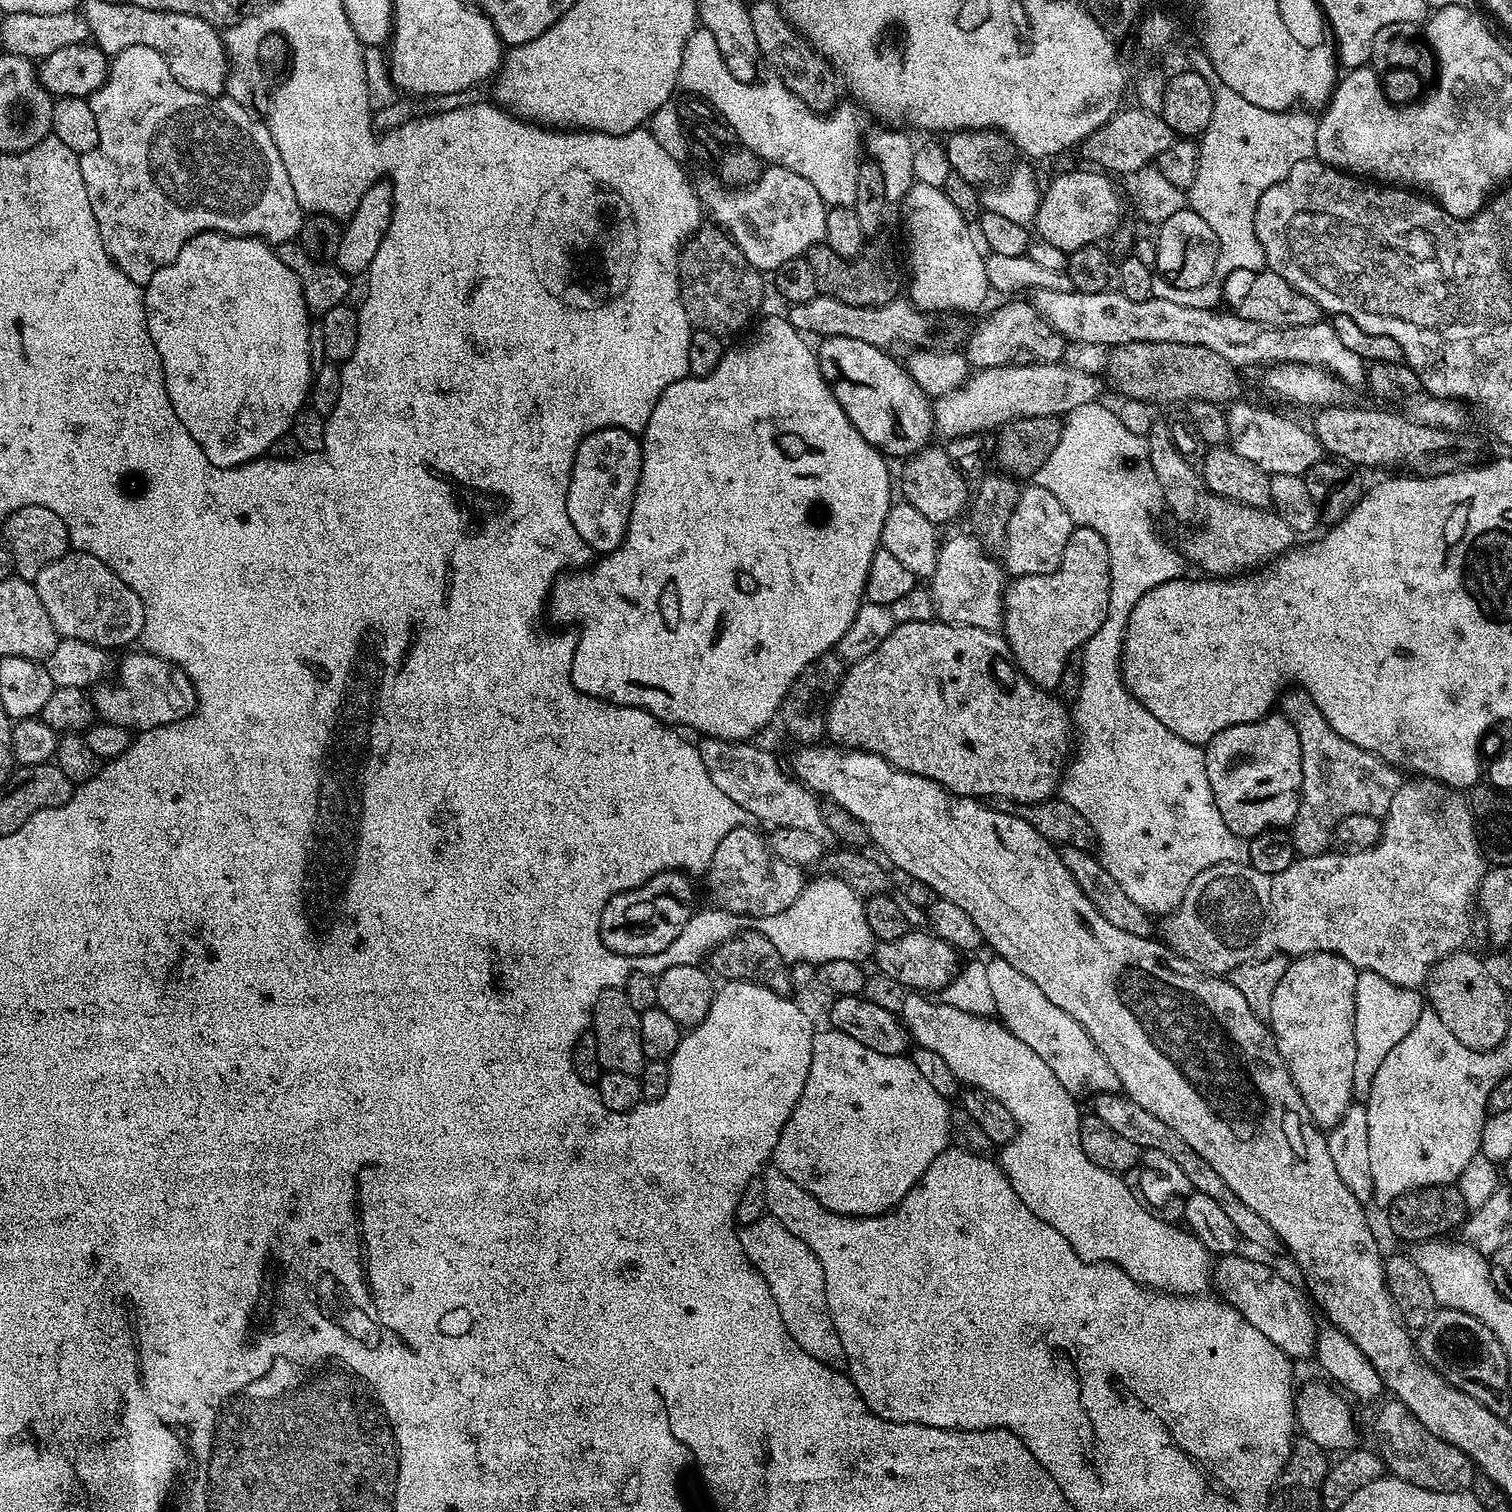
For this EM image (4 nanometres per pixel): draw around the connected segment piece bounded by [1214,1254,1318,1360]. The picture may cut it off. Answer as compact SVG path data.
M1224 1254L1215 1261L1214 1280L1215 1283L1220 1283L1220 1288L1224 1291L1222 1293L1223 1299L1232 1307L1239 1308L1241 1312L1245 1313L1248 1321L1258 1330L1262 1330L1262 1334L1266 1334L1266 1338L1270 1338L1287 1356L1293 1360L1311 1359L1318 1348L1318 1323L1316 1324L1316 1316L1312 1313L1311 1306L1308 1305L1308 1302L1310 1303L1309 1297L1303 1291L1300 1293L1282 1273L1275 1272L1270 1265L1240 1255Z

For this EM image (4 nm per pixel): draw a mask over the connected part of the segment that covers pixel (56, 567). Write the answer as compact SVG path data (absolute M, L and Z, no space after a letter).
M69 551L67 556L43 568L34 583L38 598L42 598L42 606L46 606L46 614L50 614L50 622L56 624L61 637L78 638L105 650L124 650L141 639L144 607L138 594L134 594L134 590L130 590L114 570L88 552Z

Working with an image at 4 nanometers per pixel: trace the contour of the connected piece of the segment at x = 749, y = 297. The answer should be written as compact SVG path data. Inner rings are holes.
M701 226L684 241L679 254L680 297L693 329L724 338L727 332L746 327L764 300L765 277L746 262L727 232L715 226Z

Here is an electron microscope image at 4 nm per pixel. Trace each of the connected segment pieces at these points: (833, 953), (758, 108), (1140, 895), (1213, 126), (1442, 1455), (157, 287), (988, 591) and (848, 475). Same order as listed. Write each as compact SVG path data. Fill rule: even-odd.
M839 875L822 876L813 884L811 881L796 899L794 906L782 910L782 914L743 916L725 908L707 907L693 911L688 927L678 934L674 942L670 942L670 946L666 946L666 950L650 954L650 960L676 960L676 966L690 966L701 959L699 956L711 957L712 951L722 946L726 938L734 938L734 934L747 928L757 928L766 934L772 943L771 951L789 965L815 966L822 962L834 962L838 958L864 962L875 951L876 939L866 921L864 900Z
M700 26L690 34L682 50L679 87L685 88L685 93L708 101L731 126L733 137L743 147L758 154L761 160L802 174L802 178L818 190L828 208L853 207L862 163L862 125L856 121L857 109L851 103L840 102L827 114L816 112L802 102L802 98L786 90L780 80L762 80L753 82L734 78L710 30Z
M1072 414L1063 421L1062 438L1058 438L1054 454L1042 462L1034 477L1035 487L1050 490L1050 494L1062 502L1073 525L1098 530L1098 534L1102 534L1108 547L1112 579L1106 622L1098 626L1079 653L1084 675L1082 690L1078 690L1070 708L1078 739L1074 744L1074 755L1067 761L1058 796L1074 806L1074 810L1078 810L1078 814L1082 814L1092 827L1095 843L1100 843L1098 859L1106 870L1110 870L1110 878L1114 878L1114 882L1118 882L1118 886L1122 886L1124 893L1137 906L1142 906L1142 910L1153 917L1163 918L1178 907L1182 898L1186 898L1190 882L1194 882L1202 870L1215 864L1245 863L1248 846L1245 837L1234 834L1234 830L1222 822L1222 814L1218 814L1218 806L1210 790L1210 778L1206 778L1204 748L1199 744L1188 744L1162 726L1162 722L1158 722L1158 718L1154 718L1154 714L1150 714L1150 710L1146 710L1146 706L1142 706L1142 702L1138 702L1124 684L1122 661L1130 614L1140 599L1154 590L1154 586L1181 579L1185 575L1186 560L1179 547L1171 548L1160 537L1155 522L1151 520L1152 511L1161 507L1162 497L1160 483L1150 464L1147 439L1130 434L1114 414L1084 415L1088 414Z
M1221 80L1212 87L1212 93L1214 114L1210 118L1210 126L1198 140L1200 165L1194 182L1186 190L1186 204L1192 211L1206 218L1206 222L1210 222L1210 230L1214 230L1216 244L1220 247L1216 259L1216 276L1223 278L1234 270L1254 270L1265 267L1264 251L1254 230L1256 207L1264 193L1264 183L1285 176L1298 162L1315 157L1317 117L1306 110L1286 112L1262 110L1246 102L1242 94L1234 94L1230 86L1226 86L1226 82Z
M1392 1398L1389 1401L1376 1416L1377 1449L1387 1469L1422 1489L1438 1493L1469 1491L1475 1485L1476 1467L1468 1453L1426 1430L1400 1400Z
M200 232L186 241L182 250L178 250L174 262L162 266L162 270L158 270L158 274L154 274L154 278L150 278L150 282L143 285L143 290L150 338L158 350L158 358L164 371L164 389L182 426L190 430L190 438L198 442L202 454L206 454L206 458L214 466L236 468L240 464L261 459L265 454L271 453L274 442L291 433L294 418L309 399L314 375L314 324L309 317L306 298L302 294L302 286L294 270L290 270L290 266L279 260L273 245L265 244L255 236L223 236L221 232Z
M967 535L952 536L949 540L947 537L941 543L936 569L930 578L935 619L943 620L945 624L974 626L995 632L1004 623L1006 572L999 559L988 557L991 555L975 535Z
M787 315L768 316L761 322L760 329L753 334L752 341L749 344L740 344L737 348L729 347L725 351L724 357L718 362L718 366L708 376L687 375L683 380L677 380L670 386L666 386L666 390L662 390L654 410L650 412L650 422L646 422L642 433L640 477L624 540L613 552L601 555L587 570L572 570L567 574L557 576L550 593L550 616L553 616L560 623L557 625L580 624L575 659L579 663L581 660L588 668L594 667L595 664L600 667L599 699L606 700L609 704L641 708L654 714L654 718L658 718L666 724L679 726L681 729L693 728L694 731L701 732L699 735L704 738L713 736L719 740L748 742L756 738L752 736L758 735L772 719L774 721L777 719L780 704L786 698L786 694L792 683L798 678L798 674L802 674L802 670L806 670L806 666L810 666L810 662L814 662L819 656L829 655L835 649L836 643L842 638L842 634L846 634L846 630L850 630L850 622L854 622L854 616L858 614L861 604L865 603L864 591L866 590L866 576L870 574L870 562L876 551L882 547L880 543L882 526L886 526L886 514L890 514L894 503L894 497L892 497L892 492L894 496L894 476L893 473L892 476L888 473L889 461L884 453L870 442L866 442L866 438L862 438L862 434L858 434L854 422L850 422L850 418L846 418L846 410L842 410L842 406L838 406L838 398L834 398L826 378L822 378L822 370L816 361L813 345L808 345L804 340L807 339L788 321Z

